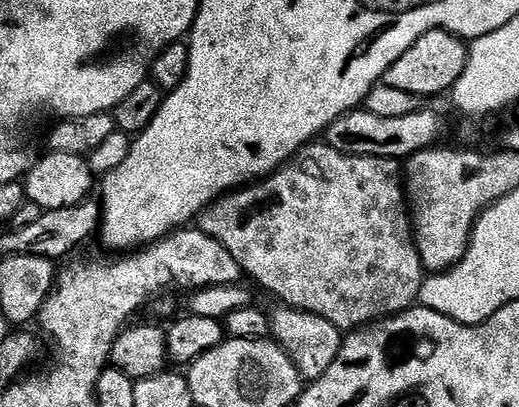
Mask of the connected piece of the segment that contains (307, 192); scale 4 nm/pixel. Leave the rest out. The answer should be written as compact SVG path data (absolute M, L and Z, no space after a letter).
M310 143L293 158L292 161L281 166L280 169L275 173L269 174L268 177L256 182L250 183L242 188L235 189L231 193L226 193L224 197L218 197L204 213L201 214L199 218L199 227L203 232L219 239L232 253L239 255L239 260L243 266L244 272L246 274L254 273L263 284L269 289L274 289L279 296L282 297L282 302L288 303L290 306L296 307L298 309L306 309L310 313L318 313L322 317L328 318L329 321L336 322L337 325L342 327L360 327L363 325L368 325L370 321L380 321L383 317L392 317L395 313L402 313L405 309L414 308L415 302L421 296L421 284L425 282L427 276L427 270L425 264L421 262L421 255L417 250L417 238L413 232L413 218L411 216L411 206L407 200L407 177L403 172L403 165L400 160L396 157L366 157L360 153L347 153L343 149L337 149L335 146L328 143L322 143L322 145L317 145L321 143Z

